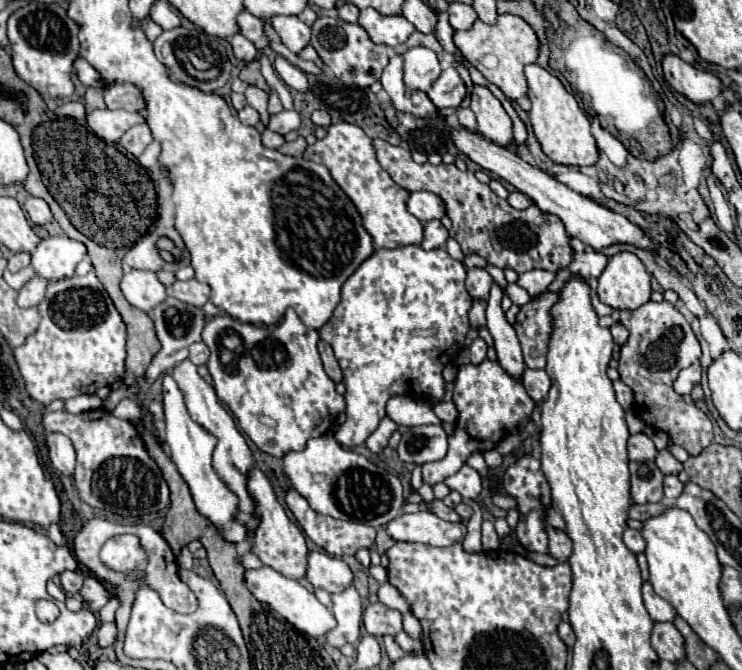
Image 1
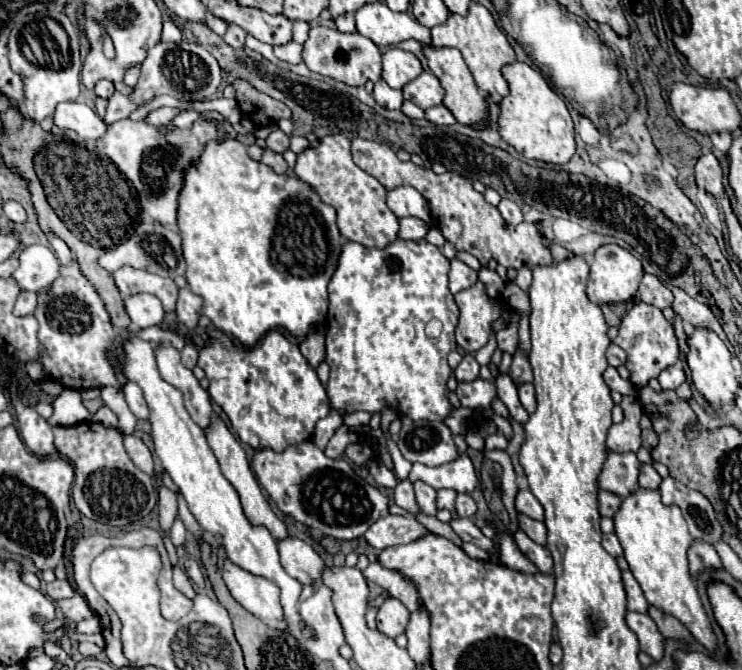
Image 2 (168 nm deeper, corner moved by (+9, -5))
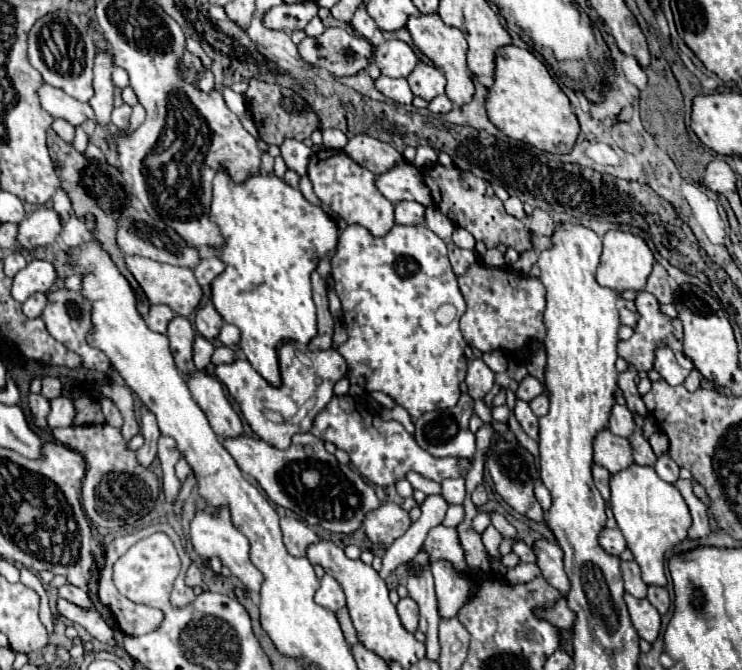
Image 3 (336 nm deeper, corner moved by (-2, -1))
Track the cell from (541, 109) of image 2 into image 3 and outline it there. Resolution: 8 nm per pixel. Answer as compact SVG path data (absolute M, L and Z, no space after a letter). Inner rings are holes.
M503 45L495 53L495 81L487 89L485 111L501 133L547 153L567 153L579 135L579 121L567 95L533 53L515 45Z

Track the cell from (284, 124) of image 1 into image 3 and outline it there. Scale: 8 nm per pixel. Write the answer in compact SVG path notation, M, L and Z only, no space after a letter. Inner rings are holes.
M285 139L281 145L281 157L287 163L287 169L295 171L299 177L307 175L307 165L309 165L309 157L311 157L311 149L295 139Z

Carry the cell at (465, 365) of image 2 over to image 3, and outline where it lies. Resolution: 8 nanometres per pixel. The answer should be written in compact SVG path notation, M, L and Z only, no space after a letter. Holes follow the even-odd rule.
M475 359L469 363L465 383L469 387L469 395L475 401L483 399L493 389L493 381L495 381L495 373L481 359Z

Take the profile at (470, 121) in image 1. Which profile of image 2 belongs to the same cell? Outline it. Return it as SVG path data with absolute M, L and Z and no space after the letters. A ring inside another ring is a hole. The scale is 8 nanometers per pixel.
M438 105L438 107L432 107L426 111L426 119L436 123L436 125L454 125L456 119L454 115L444 107L444 105Z

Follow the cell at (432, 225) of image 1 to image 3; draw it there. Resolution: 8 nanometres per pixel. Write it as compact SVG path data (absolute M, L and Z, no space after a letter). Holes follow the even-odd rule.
M415 201L395 203L395 223L399 225L419 225L425 221L425 207Z

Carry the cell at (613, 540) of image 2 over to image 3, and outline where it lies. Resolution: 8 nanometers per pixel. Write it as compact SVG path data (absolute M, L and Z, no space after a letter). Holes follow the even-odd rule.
M603 527L599 533L599 545L603 547L605 553L615 555L615 557L619 557L627 547L623 533L619 529L607 529L607 527Z

